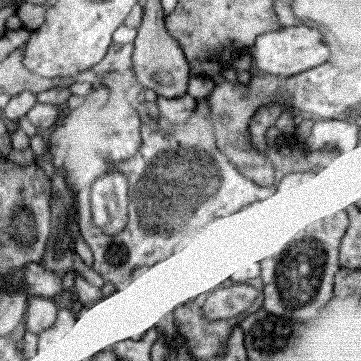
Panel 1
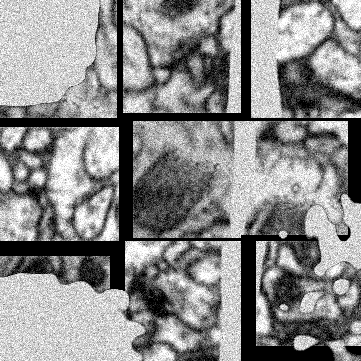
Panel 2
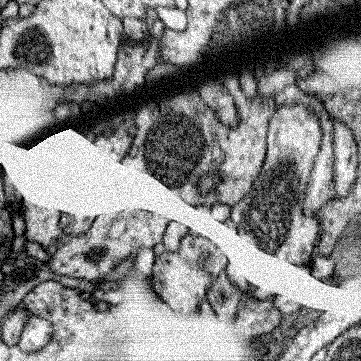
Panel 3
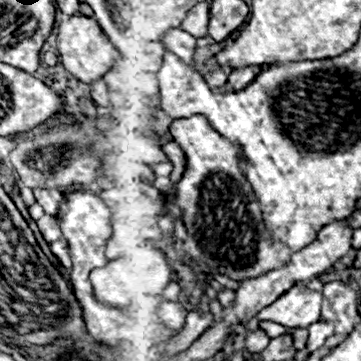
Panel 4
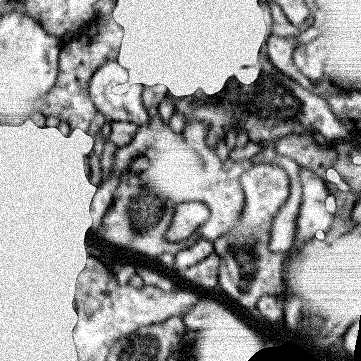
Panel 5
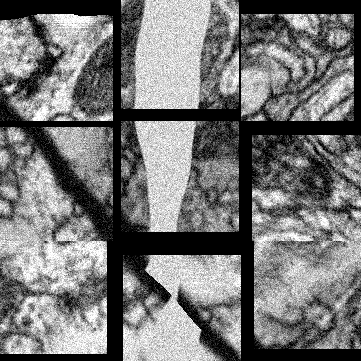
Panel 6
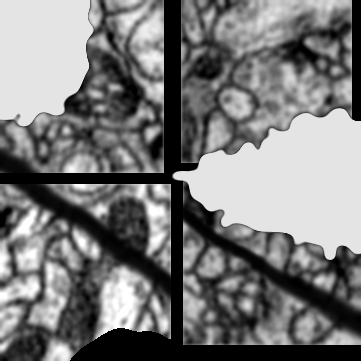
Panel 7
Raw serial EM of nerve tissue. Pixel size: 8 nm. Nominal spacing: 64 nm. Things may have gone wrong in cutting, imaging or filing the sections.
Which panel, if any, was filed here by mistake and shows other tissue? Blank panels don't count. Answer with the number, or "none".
4

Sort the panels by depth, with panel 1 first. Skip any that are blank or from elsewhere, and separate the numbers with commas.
1, 2, 3, 5, 6, 7

